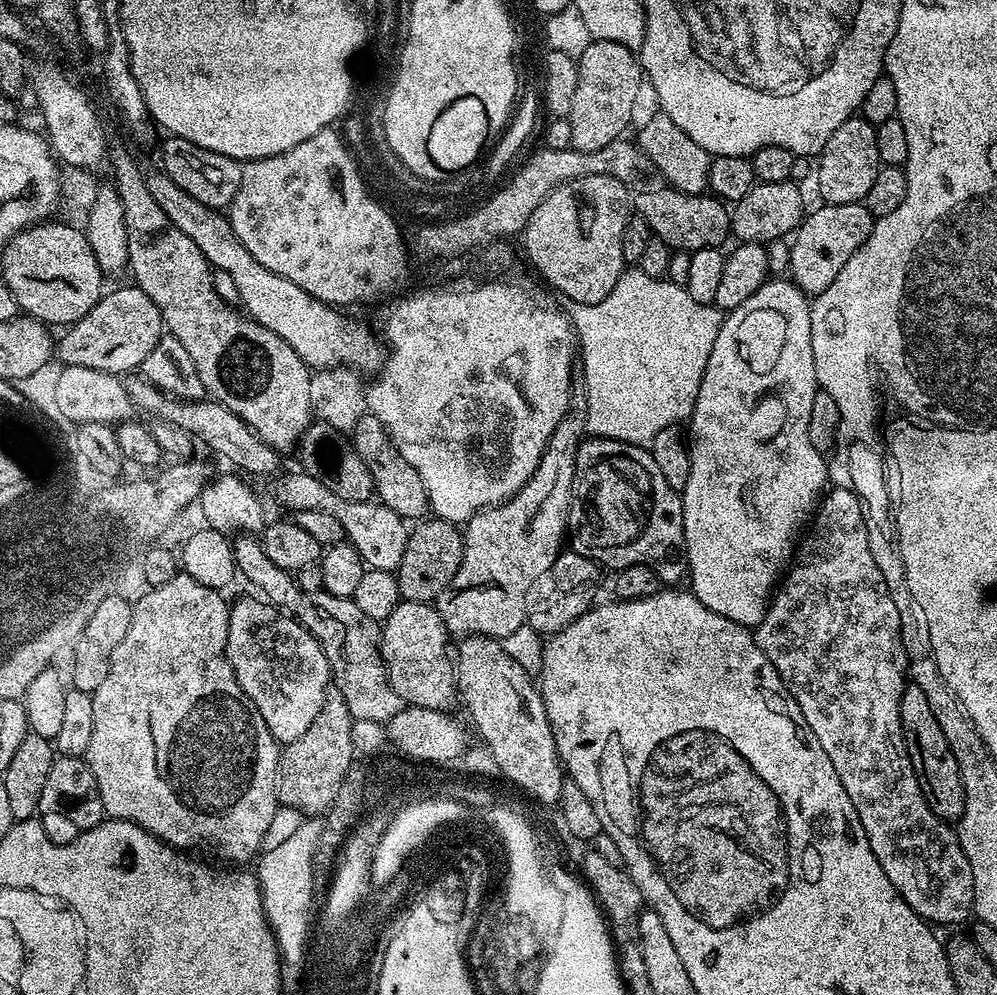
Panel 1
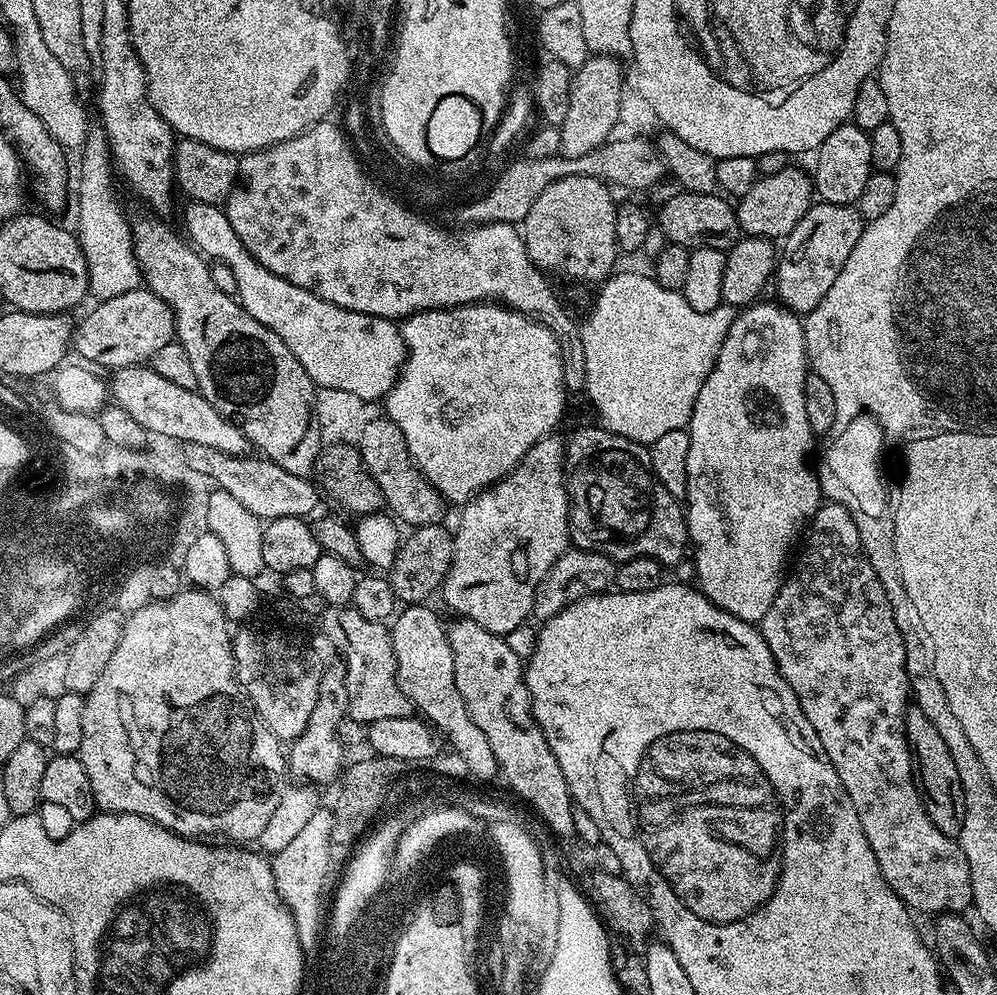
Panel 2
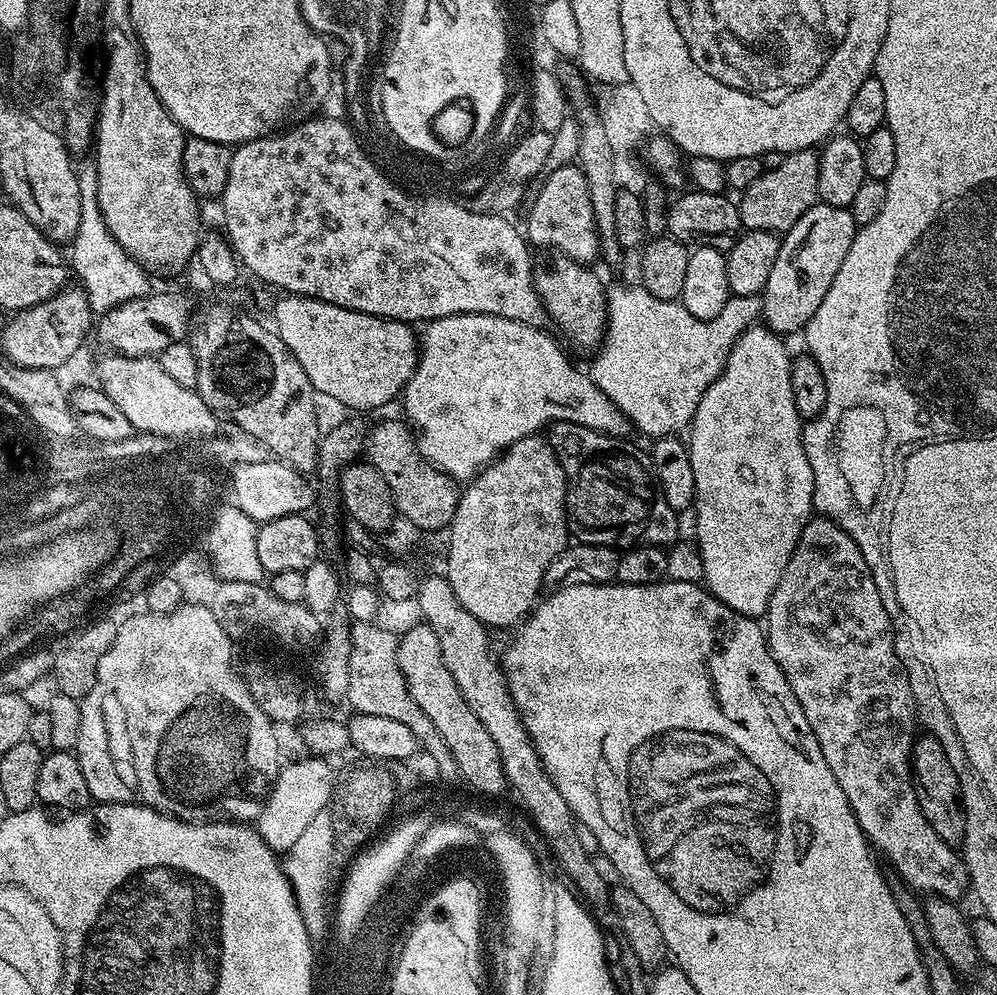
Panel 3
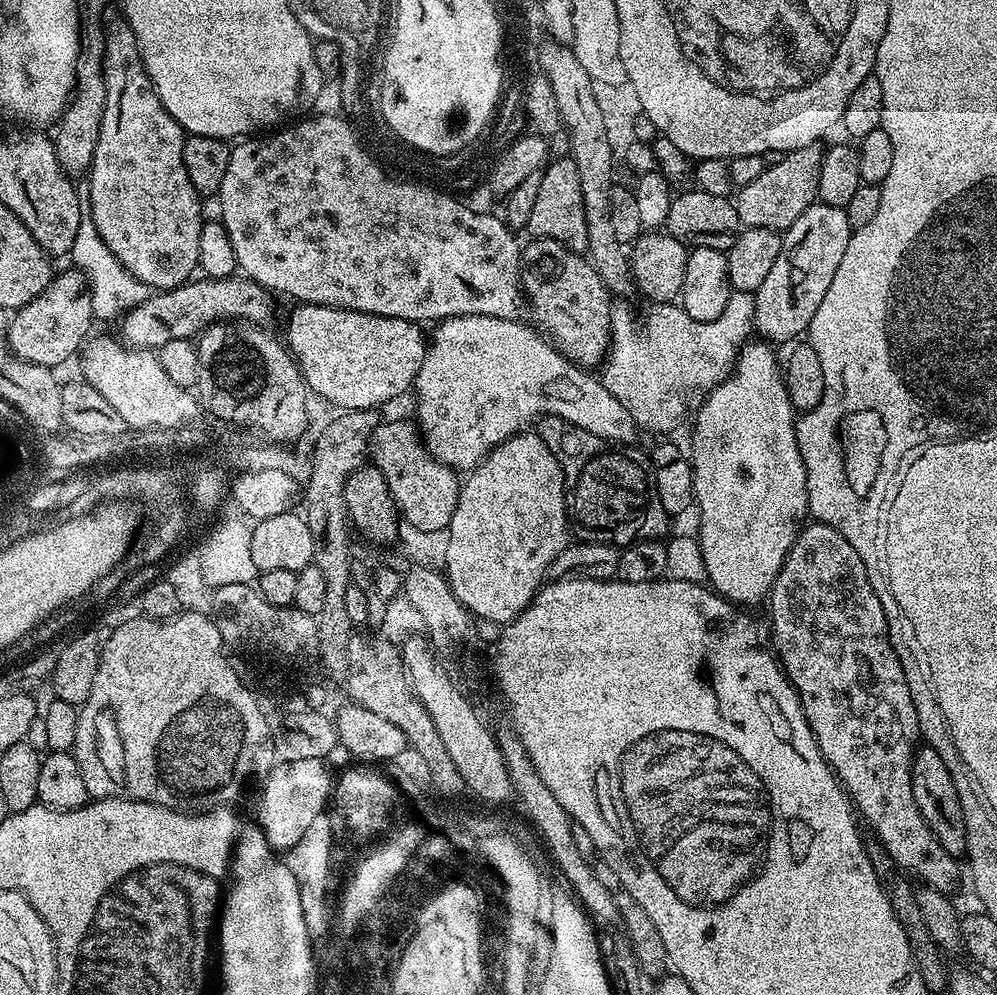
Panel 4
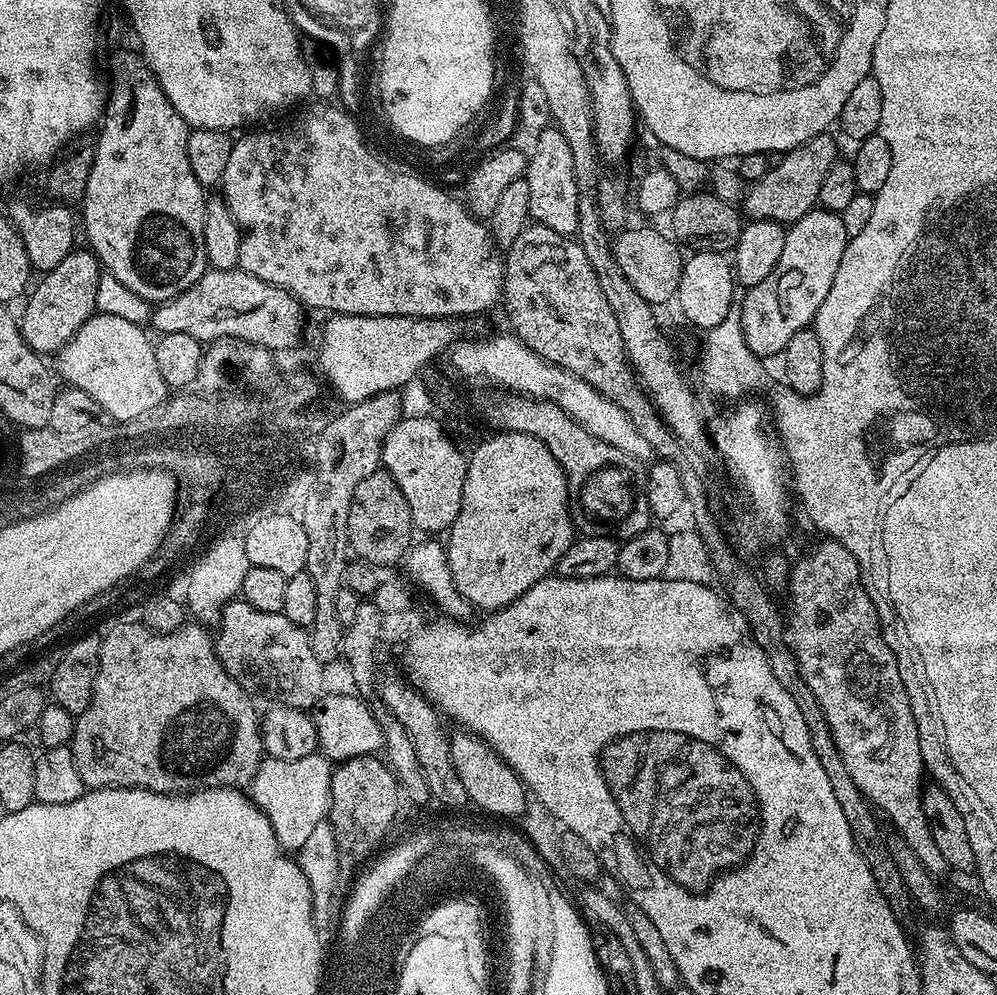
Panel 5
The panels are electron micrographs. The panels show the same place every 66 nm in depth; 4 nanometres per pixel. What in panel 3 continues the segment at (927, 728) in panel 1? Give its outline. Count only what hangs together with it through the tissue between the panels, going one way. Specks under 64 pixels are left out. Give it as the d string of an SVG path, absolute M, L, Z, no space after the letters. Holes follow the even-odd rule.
M920 734L912 741L912 785L918 798L918 806L922 806L922 814L926 814L926 822L934 826L938 838L953 846L963 845L966 834L966 814L964 803L960 801L960 783L958 774L954 774L954 766L950 766L950 758L946 758L946 750L938 738Z

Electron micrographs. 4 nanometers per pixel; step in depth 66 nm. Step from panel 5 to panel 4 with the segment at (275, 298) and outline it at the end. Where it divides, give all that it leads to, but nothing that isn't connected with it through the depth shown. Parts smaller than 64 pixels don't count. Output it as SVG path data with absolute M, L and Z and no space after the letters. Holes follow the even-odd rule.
M230 276L227 280L196 278L177 288L157 291L148 299L134 306L119 321L125 344L133 348L158 350L171 340L187 340L195 337L212 324L221 322L264 322L272 312L273 297L261 284L253 280Z

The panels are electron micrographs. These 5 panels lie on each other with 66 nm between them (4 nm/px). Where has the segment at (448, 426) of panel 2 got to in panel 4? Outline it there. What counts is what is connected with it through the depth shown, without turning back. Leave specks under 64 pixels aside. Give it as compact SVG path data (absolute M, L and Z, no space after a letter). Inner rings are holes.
M452 316L448 320L441 320L435 325L436 333L430 336L430 343L424 350L424 361L416 375L414 385L414 393L416 392L416 416L415 423L418 425L424 445L428 448L428 453L436 460L441 460L447 468L453 470L471 470L484 459L488 453L496 448L497 444L501 444L504 440L509 440L511 436L515 436L527 429L528 424L535 421L541 416L557 416L571 424L582 426L582 430L590 430L590 434L594 434L603 440L609 440L615 444L635 445L638 429L634 418L630 418L630 410L626 410L626 406L622 406L622 402L618 402L618 398L614 398L614 394L610 394L610 390L606 390L603 379L592 377L591 371L585 370L579 364L572 363L561 354L558 349L553 348L551 343L546 342L545 337L541 335L535 327L527 328L526 325L520 324L519 319L503 320L497 316Z

